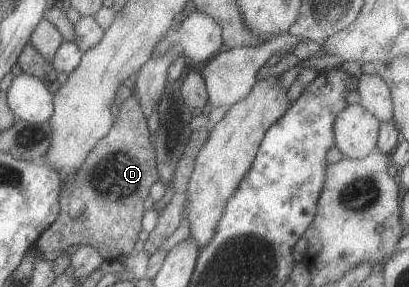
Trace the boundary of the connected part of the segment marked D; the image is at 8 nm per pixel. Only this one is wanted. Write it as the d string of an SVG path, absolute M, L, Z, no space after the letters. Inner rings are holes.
M132 93L120 106L119 114L114 118L109 134L95 144L91 154L87 156L81 168L67 178L62 184L59 196L61 212L57 220L43 231L36 242L36 247L51 261L56 254L64 252L69 246L91 245L101 252L107 263L128 255L138 241L139 232L142 230L144 214L143 202L149 196L151 186L159 180L157 170L157 154L153 143L153 135L147 126L147 119L141 112L139 99Z

